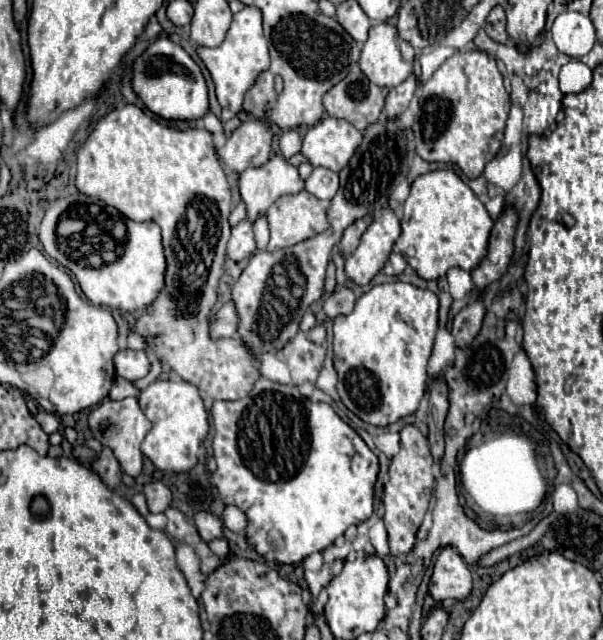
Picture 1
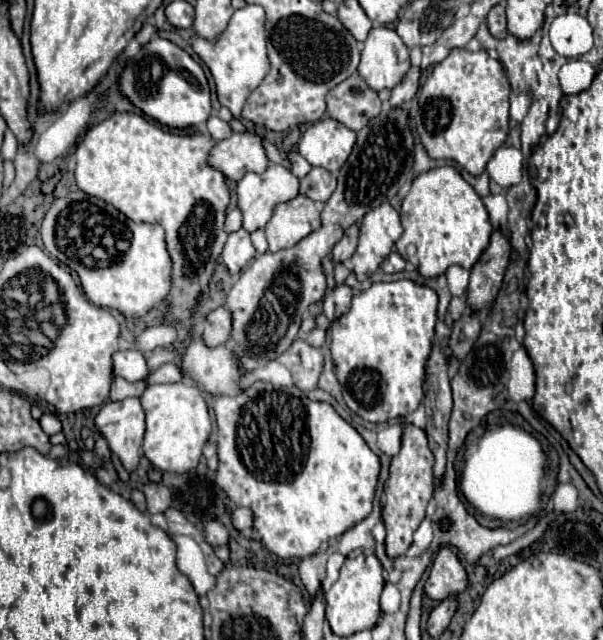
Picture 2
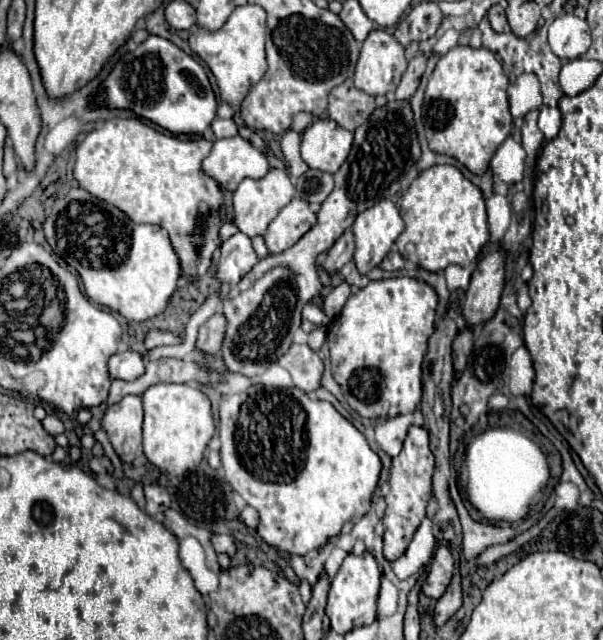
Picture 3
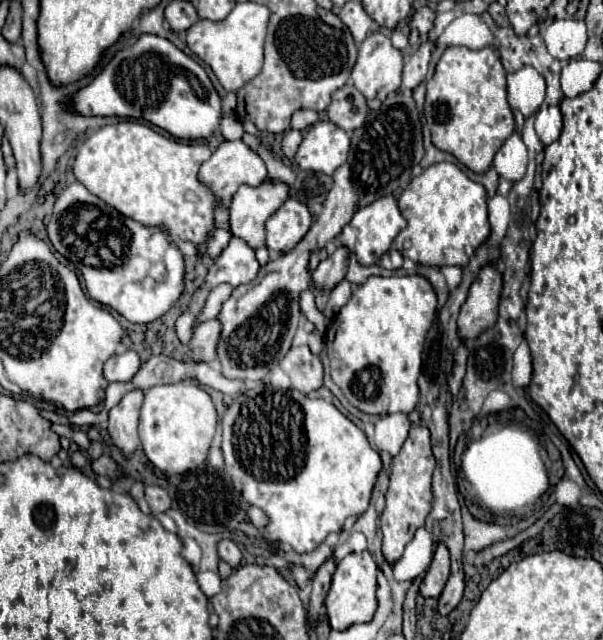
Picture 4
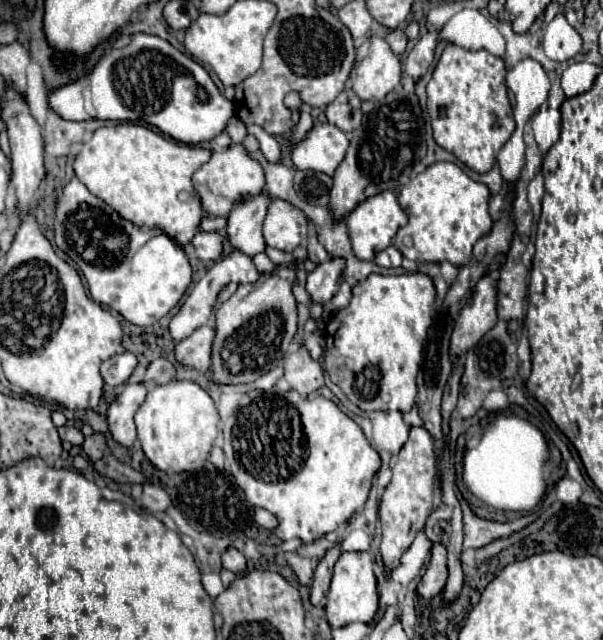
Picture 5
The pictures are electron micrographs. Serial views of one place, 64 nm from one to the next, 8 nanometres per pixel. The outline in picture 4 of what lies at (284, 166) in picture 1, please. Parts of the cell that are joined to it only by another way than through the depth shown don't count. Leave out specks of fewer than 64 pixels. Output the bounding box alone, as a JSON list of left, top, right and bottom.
[230,184,288,250]

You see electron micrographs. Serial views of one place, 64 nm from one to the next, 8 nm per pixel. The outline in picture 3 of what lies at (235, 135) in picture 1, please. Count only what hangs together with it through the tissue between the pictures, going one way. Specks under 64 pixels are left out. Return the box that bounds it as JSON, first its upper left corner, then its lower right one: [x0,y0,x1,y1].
[202,136,268,192]

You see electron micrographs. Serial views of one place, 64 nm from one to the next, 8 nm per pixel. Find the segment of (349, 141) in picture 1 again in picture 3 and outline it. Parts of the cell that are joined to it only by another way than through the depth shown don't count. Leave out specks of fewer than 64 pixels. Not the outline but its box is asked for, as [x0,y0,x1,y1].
[302,118,352,174]

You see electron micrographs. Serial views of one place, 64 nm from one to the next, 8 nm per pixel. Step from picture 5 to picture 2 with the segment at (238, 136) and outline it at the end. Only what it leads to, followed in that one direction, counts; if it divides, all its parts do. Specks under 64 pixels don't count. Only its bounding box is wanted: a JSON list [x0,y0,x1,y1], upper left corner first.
[206,116,232,140]

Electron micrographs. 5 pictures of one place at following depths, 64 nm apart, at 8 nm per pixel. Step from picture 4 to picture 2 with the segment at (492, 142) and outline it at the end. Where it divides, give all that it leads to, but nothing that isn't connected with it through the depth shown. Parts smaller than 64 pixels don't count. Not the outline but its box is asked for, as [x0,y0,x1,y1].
[422,48,510,176]

